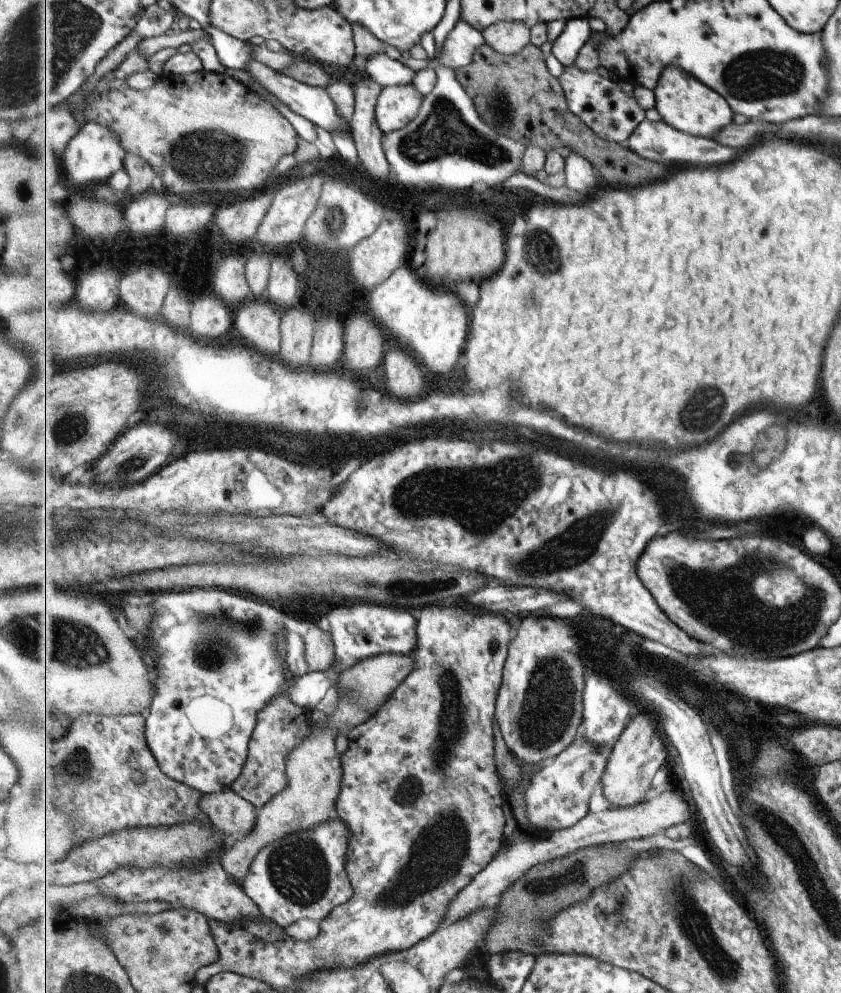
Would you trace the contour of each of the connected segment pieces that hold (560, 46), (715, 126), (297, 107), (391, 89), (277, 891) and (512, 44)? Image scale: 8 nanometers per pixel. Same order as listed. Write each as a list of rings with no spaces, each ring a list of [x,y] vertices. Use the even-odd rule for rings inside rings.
[[[588,18],[568,20],[563,34],[554,43],[548,45],[548,48],[563,66],[571,66],[576,62],[579,52],[593,33]]]
[[[681,66],[665,68],[659,84],[654,90],[655,108],[662,120],[680,131],[698,136],[715,136],[721,128],[733,123],[734,109],[731,108],[726,97],[721,96],[715,89],[697,80],[693,74],[685,72]]]
[[[255,58],[249,62],[249,66],[245,68],[245,71],[253,76],[267,92],[271,93],[277,100],[296,114],[299,114],[299,116],[303,116],[303,118],[324,128],[329,133],[345,132],[345,134],[350,134],[353,137],[351,123],[347,122],[347,120],[341,116],[341,112],[337,110],[337,106],[335,106],[335,102],[331,100],[331,96],[329,96],[326,87],[313,86],[298,81],[296,78],[293,78],[293,76],[287,76],[287,74],[283,74],[280,70],[274,70],[267,66],[267,64],[255,60]]]
[[[414,84],[384,87],[377,101],[377,122],[384,133],[405,128],[423,106],[424,95]]]
[[[333,814],[331,820],[313,830],[289,834],[263,848],[241,885],[261,912],[285,929],[305,918],[323,921],[354,896],[347,872],[349,836],[349,826]]]
[[[499,21],[482,33],[486,44],[507,56],[520,53],[531,42],[531,28],[523,22]]]

